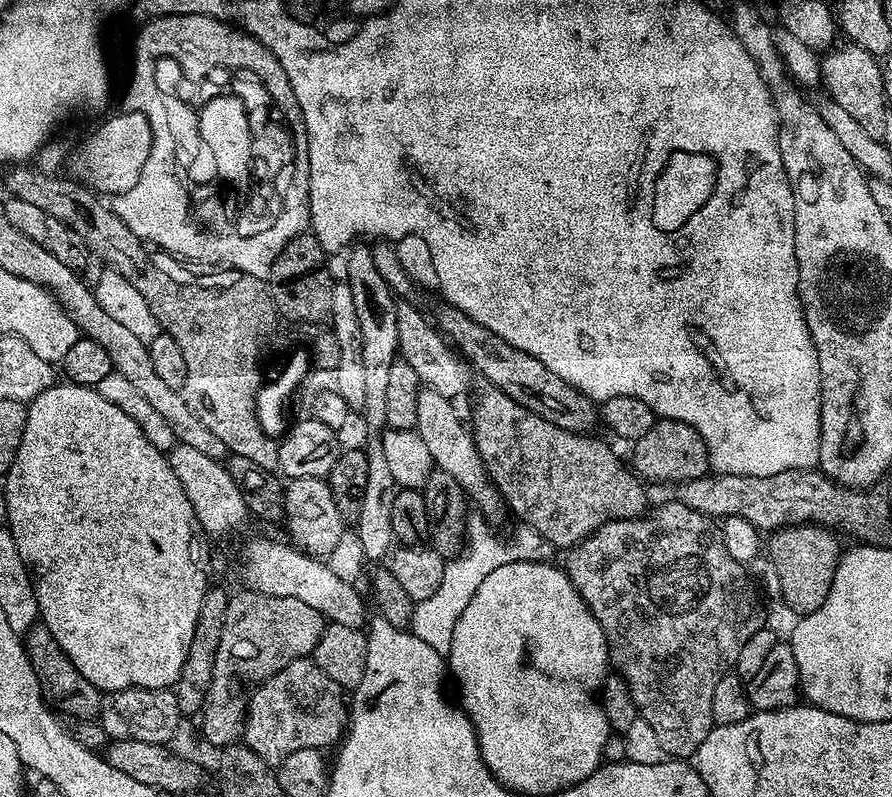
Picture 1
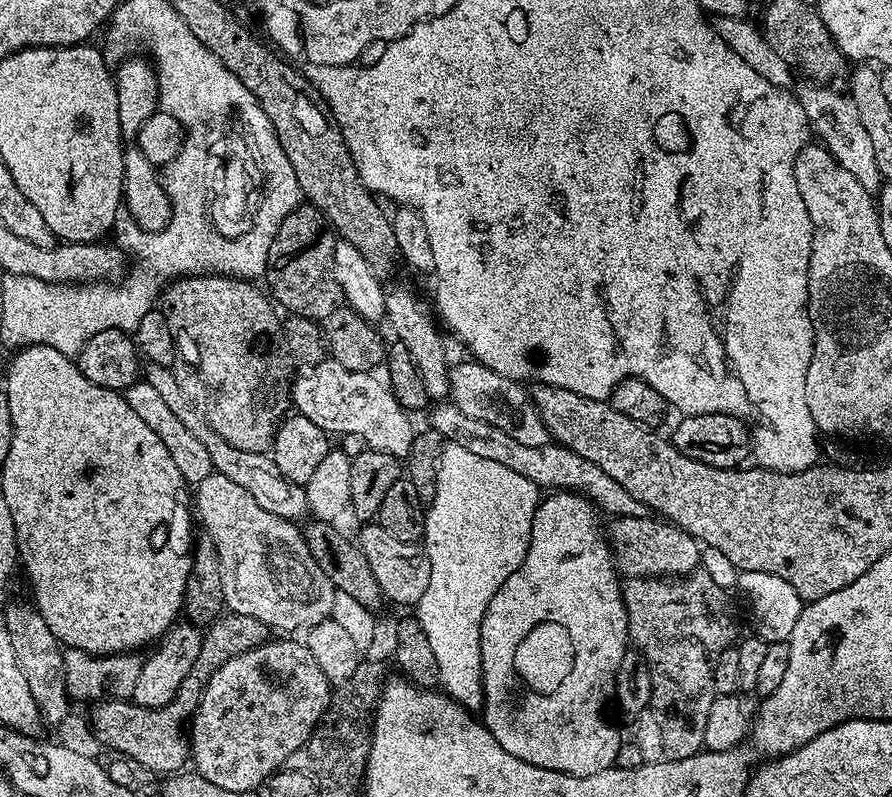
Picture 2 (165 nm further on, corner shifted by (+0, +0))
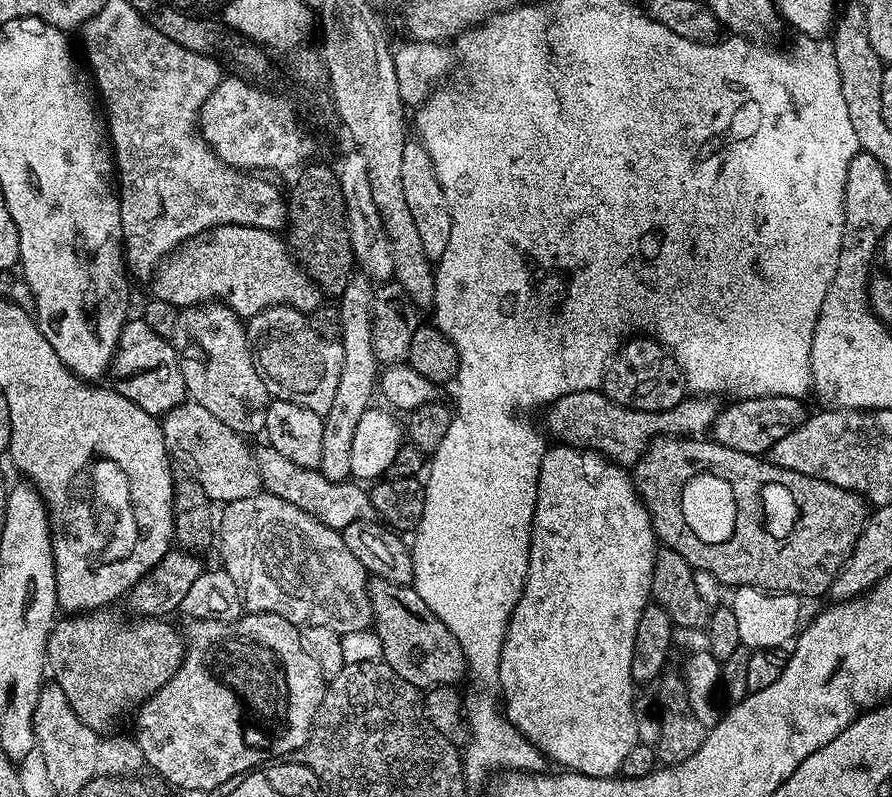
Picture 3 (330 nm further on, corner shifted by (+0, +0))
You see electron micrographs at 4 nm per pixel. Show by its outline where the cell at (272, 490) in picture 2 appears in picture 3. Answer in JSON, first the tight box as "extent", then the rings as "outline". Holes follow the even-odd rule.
{"extent":[255,446,377,530],"outline":[[[270,446],[263,447],[255,449],[256,465],[263,491],[290,502],[290,506],[298,506],[298,510],[306,510],[306,514],[318,518],[318,522],[337,530],[350,526],[352,520],[377,519],[371,495],[365,489],[363,492],[359,488],[361,487],[359,483],[351,479],[331,480],[315,468],[298,466],[290,462],[290,458],[278,454],[278,450]]]}

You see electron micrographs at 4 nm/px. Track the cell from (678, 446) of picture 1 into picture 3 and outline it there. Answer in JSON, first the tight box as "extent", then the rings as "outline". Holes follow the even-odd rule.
{"extent":[710,396,806,457],"outline":[[[750,396],[747,398],[736,398],[719,409],[716,414],[716,421],[712,423],[710,429],[711,439],[722,446],[730,446],[730,450],[742,450],[742,454],[763,457],[774,446],[774,442],[786,438],[790,430],[798,430],[806,418],[804,412],[805,401],[799,396]]]}

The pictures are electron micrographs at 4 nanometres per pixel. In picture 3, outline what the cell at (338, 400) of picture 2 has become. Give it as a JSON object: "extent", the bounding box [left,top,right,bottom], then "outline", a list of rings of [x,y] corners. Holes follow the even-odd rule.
{"extent":[246,304,344,414],"outline":[[[285,304],[254,314],[246,324],[248,342],[254,349],[256,369],[266,386],[269,397],[286,402],[298,402],[306,410],[321,414],[330,410],[338,390],[340,363],[344,351],[339,339],[327,340],[316,335],[312,321],[305,313]]]}

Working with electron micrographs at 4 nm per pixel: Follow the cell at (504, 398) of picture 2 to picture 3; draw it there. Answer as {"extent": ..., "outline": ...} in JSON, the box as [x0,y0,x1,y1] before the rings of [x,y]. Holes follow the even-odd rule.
{"extent":[543,390,718,466],"outline":[[[578,390],[574,394],[562,394],[562,398],[547,405],[543,427],[551,439],[553,436],[553,441],[598,452],[621,466],[635,466],[652,441],[661,436],[703,437],[716,421],[718,404],[712,400],[715,399],[708,394],[692,394],[670,410],[647,412],[622,406],[600,390]]]}

